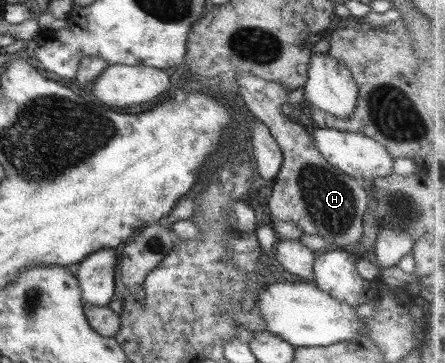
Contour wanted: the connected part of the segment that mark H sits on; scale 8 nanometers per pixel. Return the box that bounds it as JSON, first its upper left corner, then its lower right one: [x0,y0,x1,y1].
[236,72,368,249]

